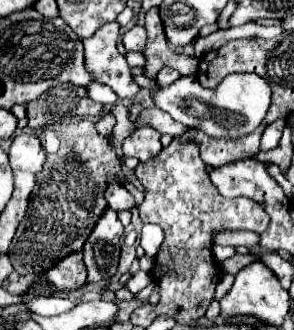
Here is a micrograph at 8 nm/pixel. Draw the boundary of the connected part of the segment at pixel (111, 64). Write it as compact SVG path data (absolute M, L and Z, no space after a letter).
M109 22L109 24L101 26L101 30L97 30L97 34L93 34L91 38L85 38L83 40L83 48L85 48L85 68L89 70L89 74L93 72L95 82L107 84L109 88L113 88L113 92L119 98L135 98L137 92L139 92L139 86L133 82L129 64L117 52L117 46L115 46L117 38L119 38L119 24L117 22Z

